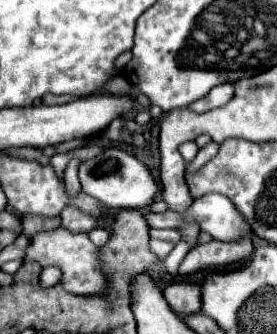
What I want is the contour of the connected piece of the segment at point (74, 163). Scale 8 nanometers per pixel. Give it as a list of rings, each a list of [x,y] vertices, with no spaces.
[[[73,157],[73,159],[69,161],[69,165],[67,165],[67,169],[65,169],[63,181],[65,181],[67,193],[71,193],[71,195],[75,195],[75,193],[81,191],[81,185],[79,185],[79,179],[77,179],[77,167],[79,167],[79,163],[81,163],[81,159]]]

